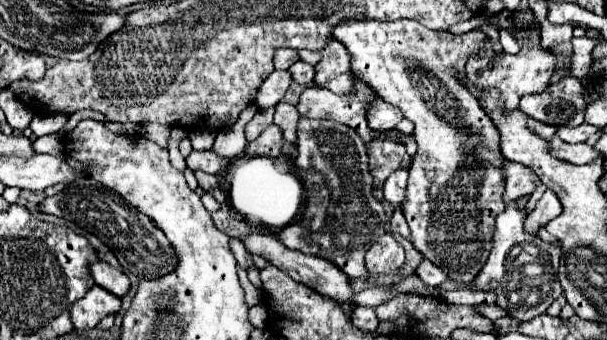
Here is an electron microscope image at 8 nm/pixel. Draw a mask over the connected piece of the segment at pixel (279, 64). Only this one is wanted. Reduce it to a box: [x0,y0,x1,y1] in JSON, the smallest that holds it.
[274,49,300,69]

